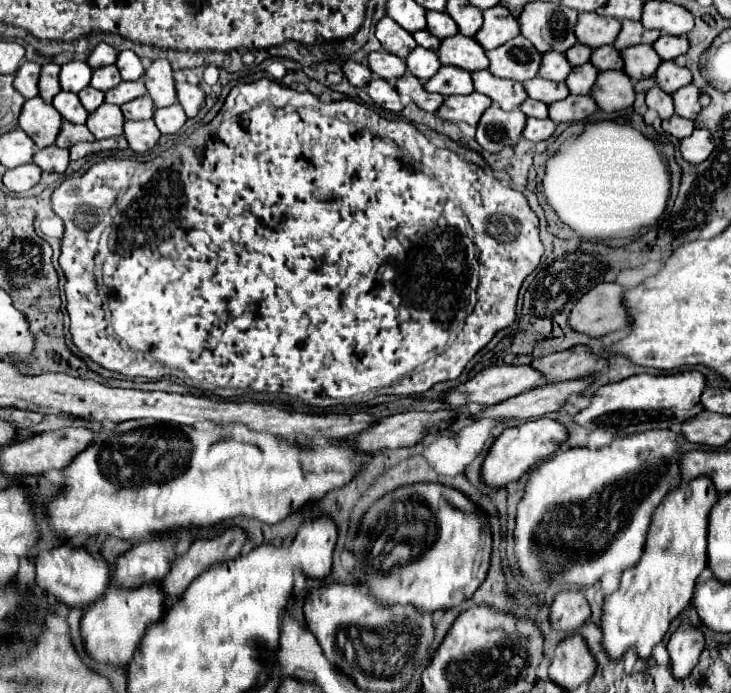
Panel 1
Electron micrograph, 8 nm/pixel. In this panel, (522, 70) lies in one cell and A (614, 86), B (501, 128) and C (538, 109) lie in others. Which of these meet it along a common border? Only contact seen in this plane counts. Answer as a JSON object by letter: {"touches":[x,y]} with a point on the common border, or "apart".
{"A":"apart","B":"apart","C":"apart"}

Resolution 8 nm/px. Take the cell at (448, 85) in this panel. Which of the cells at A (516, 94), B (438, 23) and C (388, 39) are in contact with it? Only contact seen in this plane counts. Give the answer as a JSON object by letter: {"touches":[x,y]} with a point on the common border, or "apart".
{"A":{"touches":[472,82]},"B":"apart","C":"apart"}

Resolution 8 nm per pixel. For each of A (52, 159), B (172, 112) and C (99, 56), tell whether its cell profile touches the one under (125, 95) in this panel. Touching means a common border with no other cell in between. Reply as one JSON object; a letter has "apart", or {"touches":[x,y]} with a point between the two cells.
{"A":"apart","B":"apart","C":"apart"}

